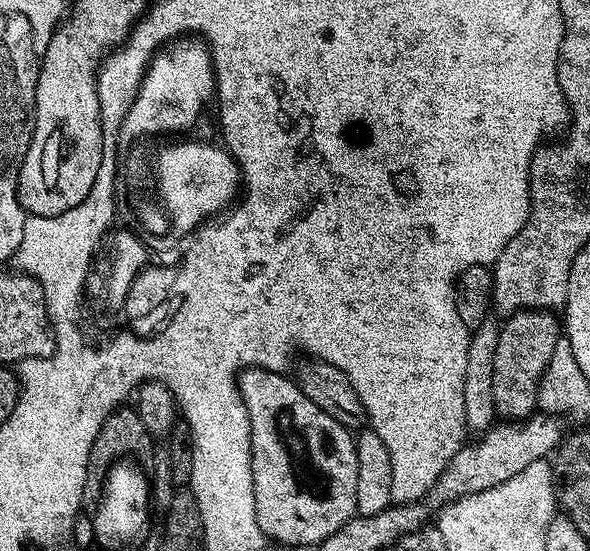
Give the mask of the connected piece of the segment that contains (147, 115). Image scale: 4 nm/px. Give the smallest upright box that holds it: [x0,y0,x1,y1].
[115,38,240,253]

